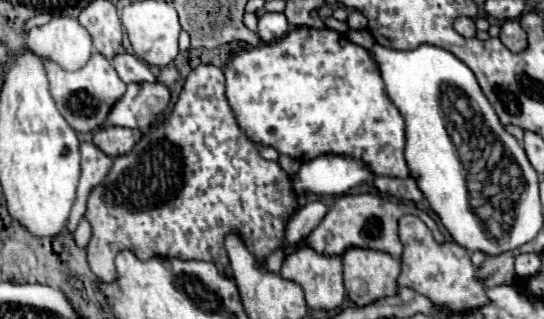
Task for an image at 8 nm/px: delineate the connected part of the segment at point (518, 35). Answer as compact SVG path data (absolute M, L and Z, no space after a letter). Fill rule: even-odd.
M512 19L512 21L506 21L502 25L502 31L500 31L500 41L514 53L520 53L524 51L524 47L528 45L528 39L526 39L526 31L522 29L520 21Z

